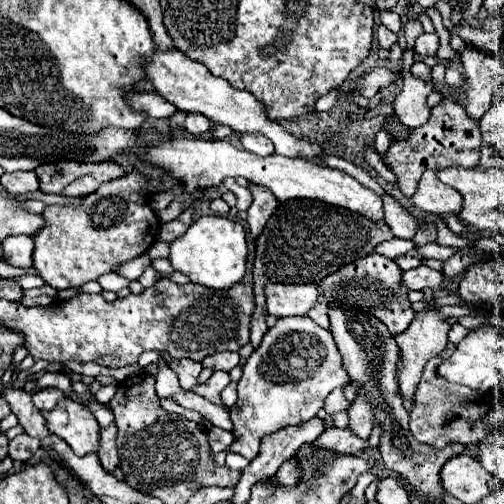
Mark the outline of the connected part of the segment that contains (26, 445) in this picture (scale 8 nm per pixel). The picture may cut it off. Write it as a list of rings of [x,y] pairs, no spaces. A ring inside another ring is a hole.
[[[22,433],[22,435],[18,435],[18,437],[14,437],[14,439],[10,441],[10,457],[12,457],[14,461],[26,463],[26,461],[32,459],[32,455],[34,455],[38,449],[40,449],[40,439],[30,437],[30,435],[26,435],[26,433]]]

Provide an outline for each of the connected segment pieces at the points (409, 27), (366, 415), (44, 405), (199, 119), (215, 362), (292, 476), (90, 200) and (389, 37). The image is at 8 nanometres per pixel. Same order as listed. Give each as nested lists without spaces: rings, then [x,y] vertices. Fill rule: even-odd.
[[[408,21],[406,25],[404,25],[404,37],[406,37],[406,43],[408,43],[408,47],[412,49],[414,47],[414,41],[416,41],[416,37],[420,37],[424,33],[424,29],[422,29],[422,25],[420,25],[420,21]]]
[[[356,395],[352,407],[348,409],[350,417],[350,431],[354,431],[358,437],[368,439],[374,423],[374,409],[372,403],[364,395]]]
[[[48,387],[48,389],[42,389],[42,391],[36,391],[32,395],[32,401],[34,405],[40,409],[40,411],[50,411],[52,407],[56,407],[56,403],[62,399],[62,397],[70,397],[68,393],[62,393],[60,389],[56,387]]]
[[[188,113],[184,125],[190,135],[202,135],[210,129],[210,121],[204,115],[196,115],[196,113]]]
[[[222,351],[222,353],[216,353],[216,355],[204,357],[202,365],[204,365],[204,367],[210,367],[210,369],[214,369],[214,371],[230,371],[232,367],[238,365],[238,359],[240,359],[238,353]]]
[[[290,459],[280,467],[280,471],[274,477],[276,477],[274,481],[278,481],[280,485],[296,485],[302,477],[302,471],[300,471],[298,463],[294,459]]]
[[[128,173],[86,195],[80,207],[48,205],[42,213],[46,225],[34,237],[34,269],[38,275],[62,291],[96,281],[100,275],[112,273],[118,265],[146,253],[156,241],[160,227],[146,195],[148,181],[138,173]]]
[[[378,25],[376,35],[378,35],[378,41],[380,41],[380,47],[384,47],[384,49],[390,49],[398,41],[398,35],[388,31],[384,25]]]

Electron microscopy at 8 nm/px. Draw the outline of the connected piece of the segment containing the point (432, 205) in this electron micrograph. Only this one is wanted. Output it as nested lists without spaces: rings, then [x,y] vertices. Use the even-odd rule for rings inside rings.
[[[424,171],[418,191],[412,195],[414,207],[424,213],[458,213],[462,207],[462,197],[456,189],[444,185],[434,171]]]

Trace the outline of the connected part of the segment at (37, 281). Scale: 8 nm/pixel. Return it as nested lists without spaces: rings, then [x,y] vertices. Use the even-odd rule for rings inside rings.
[[[30,275],[30,277],[12,277],[22,289],[34,289],[34,287],[42,287],[44,281],[38,277],[38,275]]]

